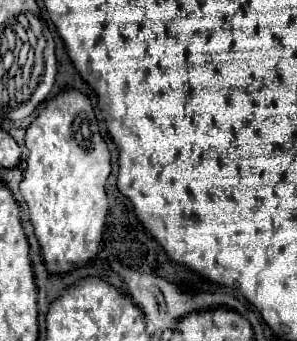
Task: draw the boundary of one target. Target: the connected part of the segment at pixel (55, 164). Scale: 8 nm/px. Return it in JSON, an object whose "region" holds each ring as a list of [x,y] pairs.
{"region":[[[69,89],[47,101],[45,107],[39,111],[37,119],[27,127],[25,145],[29,149],[29,157],[27,171],[23,173],[21,181],[21,195],[29,205],[31,223],[49,273],[67,273],[73,267],[85,265],[99,253],[105,217],[109,209],[105,183],[111,173],[111,161],[107,145],[103,143],[103,137],[99,133],[99,123],[95,119],[89,97],[75,89]]]}

